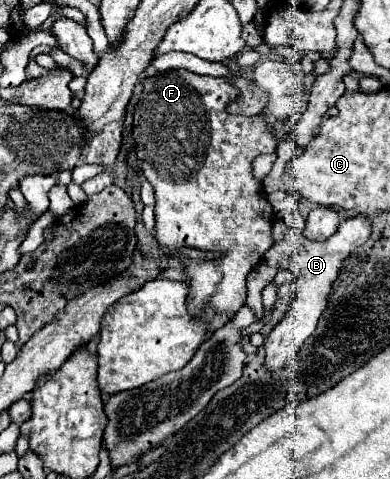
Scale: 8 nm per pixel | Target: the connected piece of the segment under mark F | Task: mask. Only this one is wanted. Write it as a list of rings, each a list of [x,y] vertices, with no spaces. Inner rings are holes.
[[[175,69],[175,71],[163,71],[163,73],[157,73],[155,77],[151,79],[145,79],[143,81],[143,93],[141,93],[141,99],[139,103],[135,105],[135,115],[133,115],[133,141],[135,141],[135,153],[137,153],[137,159],[139,159],[139,167],[141,167],[141,173],[145,175],[145,179],[153,185],[153,191],[155,191],[155,241],[159,243],[161,251],[165,255],[179,255],[179,249],[199,249],[199,251],[213,251],[213,253],[219,253],[217,259],[209,259],[209,261],[203,261],[203,259],[187,259],[181,263],[183,265],[183,273],[187,275],[187,285],[189,285],[189,297],[187,297],[187,311],[191,317],[201,317],[207,309],[207,305],[211,305],[211,309],[215,313],[221,313],[221,315],[227,315],[227,317],[235,317],[235,313],[245,305],[245,299],[247,299],[247,275],[253,271],[253,267],[257,267],[265,255],[265,251],[273,245],[273,239],[271,239],[271,225],[273,225],[273,209],[265,197],[265,193],[261,191],[259,183],[255,181],[253,173],[251,173],[251,161],[261,155],[261,153],[273,153],[275,147],[277,147],[277,141],[275,141],[275,135],[267,131],[267,125],[263,121],[263,117],[239,117],[239,115],[229,115],[225,109],[227,109],[227,103],[231,99],[237,97],[237,87],[233,87],[227,79],[223,77],[203,77],[203,75],[197,75],[197,73],[191,73],[187,69]]]

